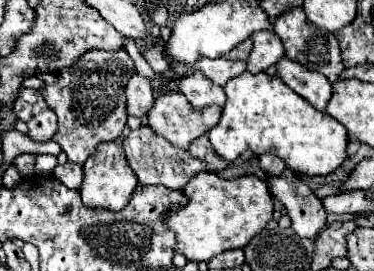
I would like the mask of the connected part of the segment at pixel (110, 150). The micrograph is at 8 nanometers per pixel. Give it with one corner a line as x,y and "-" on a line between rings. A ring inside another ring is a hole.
100,143
84,163
84,181
80,185
80,197
82,203
86,203
86,207
90,209
120,211
130,201
130,195
136,185
138,179
132,175
122,147
118,147
116,143

